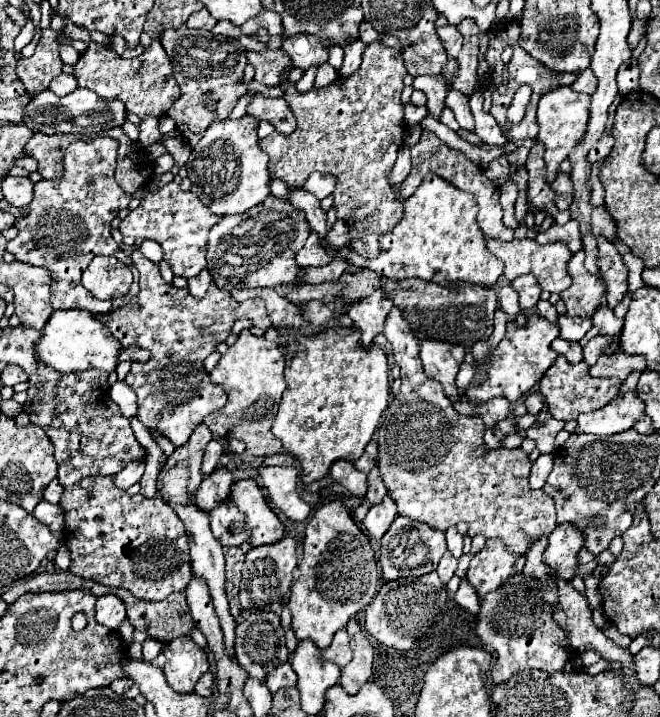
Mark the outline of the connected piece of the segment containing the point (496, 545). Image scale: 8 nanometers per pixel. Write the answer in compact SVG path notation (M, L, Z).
M489 539L487 545L471 557L467 579L477 589L479 597L485 597L485 593L503 585L511 575L521 573L523 565L523 555L511 553L501 539Z

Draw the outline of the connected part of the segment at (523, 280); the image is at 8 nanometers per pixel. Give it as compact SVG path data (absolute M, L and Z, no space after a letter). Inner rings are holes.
M521 275L515 281L511 281L511 287L519 293L519 305L523 311L533 309L539 301L541 287L533 275Z

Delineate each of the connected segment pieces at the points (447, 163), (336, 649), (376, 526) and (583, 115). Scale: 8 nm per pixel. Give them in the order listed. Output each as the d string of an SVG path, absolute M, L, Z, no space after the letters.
M423 131L419 143L411 147L411 161L413 161L413 169L411 169L409 177L399 187L399 197L401 199L411 197L427 173L437 173L445 181L449 181L451 185L475 195L477 207L480 209L477 215L477 223L481 231L485 233L485 237L493 237L493 239L501 239L501 241L513 241L515 231L503 225L503 211L501 211L501 205L499 205L499 195L501 195L499 185L489 181L479 165L469 161L461 151L447 147L433 131Z
M345 629L335 633L333 643L327 649L323 649L323 657L329 661L335 661L339 667L345 667L351 661L353 653L349 649L349 635Z
M385 495L383 503L369 509L369 513L361 525L371 539L379 541L385 535L385 531L389 529L389 525L395 521L395 517L397 517L397 509L393 505L393 499L389 495Z
M561 87L553 89L553 93L545 93L539 101L537 109L537 119L539 119L539 137L541 143L545 145L545 163L547 163L547 181L553 183L559 165L563 159L569 157L573 147L581 143L587 125L589 125L589 95L585 93L575 93L571 87Z

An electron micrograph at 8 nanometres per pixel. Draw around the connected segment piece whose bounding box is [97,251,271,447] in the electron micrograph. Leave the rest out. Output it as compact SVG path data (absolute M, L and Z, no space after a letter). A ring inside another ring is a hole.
M135 251L131 259L139 269L139 294L127 305L97 317L111 329L113 337L117 337L125 349L139 345L151 351L151 361L133 363L125 383L137 393L137 419L145 427L161 431L175 447L181 447L187 443L193 429L227 401L225 391L219 385L213 385L209 373L203 369L205 357L215 351L217 343L227 339L237 319L247 317L263 331L271 327L271 319L263 299L237 303L229 293L215 285L209 287L203 299L195 299L187 289L167 285L159 273L159 265L149 261L141 251Z

